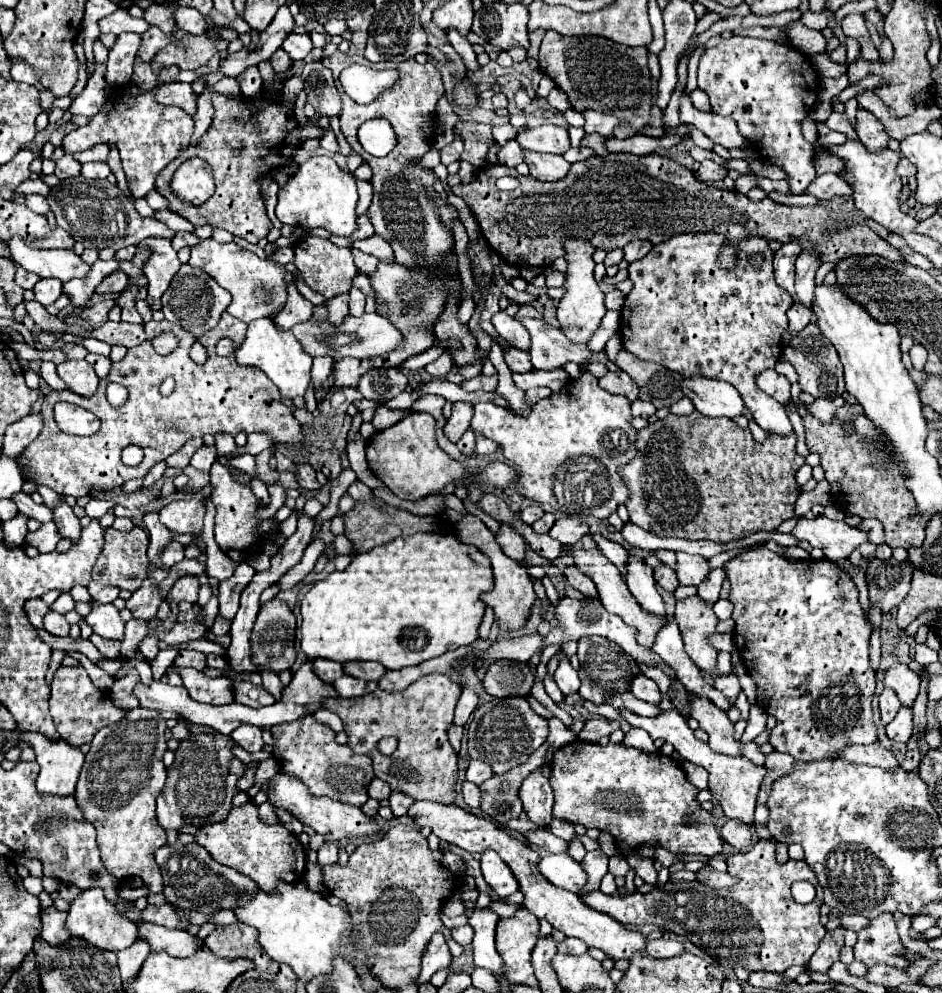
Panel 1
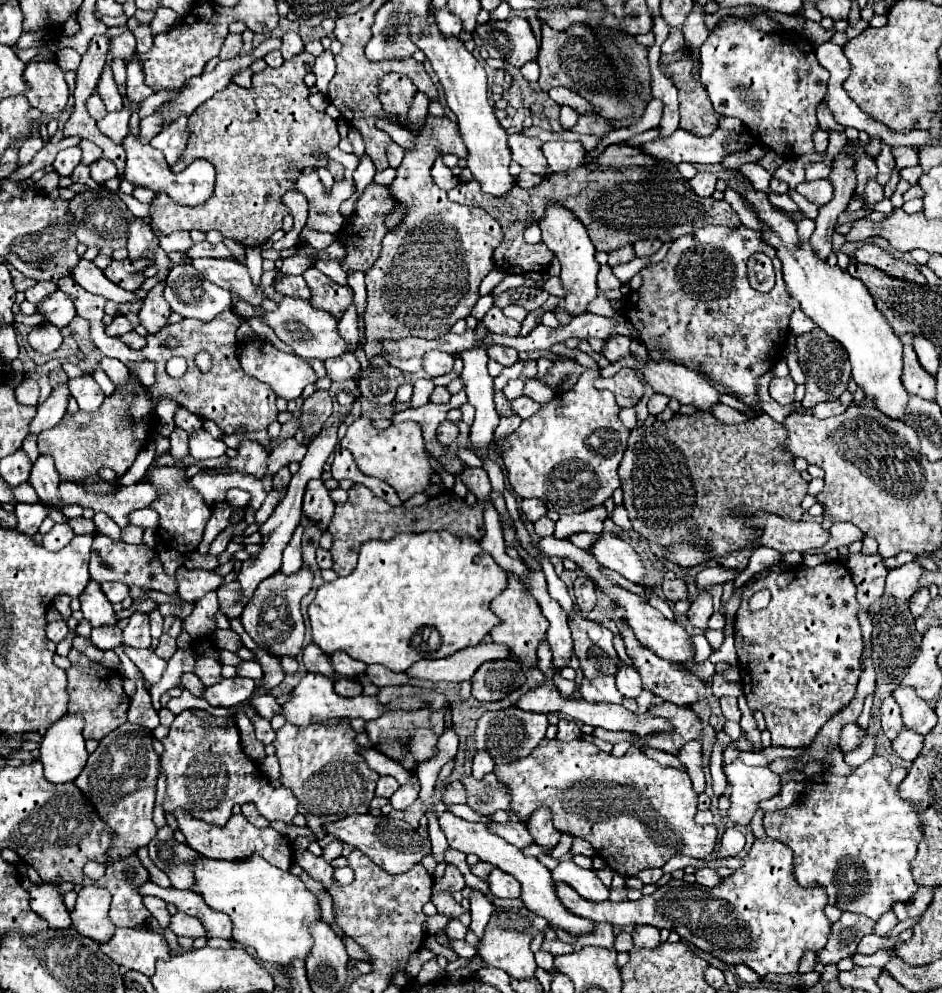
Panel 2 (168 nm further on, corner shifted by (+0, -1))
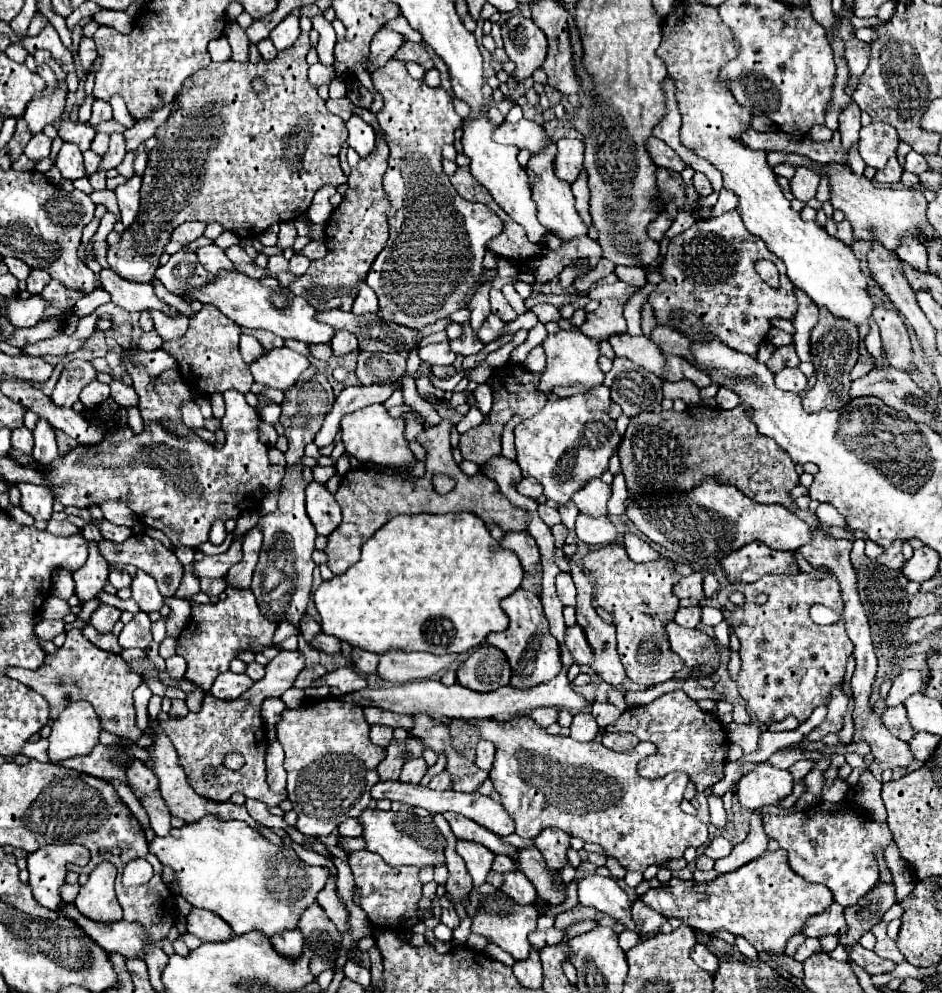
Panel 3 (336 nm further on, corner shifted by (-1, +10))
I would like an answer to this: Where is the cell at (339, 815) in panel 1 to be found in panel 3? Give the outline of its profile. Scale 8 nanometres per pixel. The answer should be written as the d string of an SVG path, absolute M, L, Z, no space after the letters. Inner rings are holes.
M366 809L358 817L364 825L364 839L366 847L372 853L378 853L388 865L402 867L402 865L414 865L418 869L422 867L436 867L446 865L444 849L446 839L434 825L432 815L418 817L414 813L396 813L396 811L380 811L380 809Z

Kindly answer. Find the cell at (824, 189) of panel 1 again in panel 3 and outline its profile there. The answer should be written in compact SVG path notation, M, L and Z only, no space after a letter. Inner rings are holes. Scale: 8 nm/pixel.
M796 167L796 175L790 179L790 187L792 187L792 195L796 199L800 199L802 203L806 203L808 199L812 199L816 195L820 183L820 175L812 173L806 167Z

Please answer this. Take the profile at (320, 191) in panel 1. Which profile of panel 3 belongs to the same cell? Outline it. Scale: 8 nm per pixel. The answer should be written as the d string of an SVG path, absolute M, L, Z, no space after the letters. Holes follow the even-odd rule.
M284 221L280 223L280 233L278 233L278 249L290 249L294 245L294 239L296 239L296 227L294 227L294 221Z

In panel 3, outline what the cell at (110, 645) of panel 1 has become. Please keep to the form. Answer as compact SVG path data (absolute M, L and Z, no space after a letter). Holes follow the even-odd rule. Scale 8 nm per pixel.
M100 605L94 613L92 613L92 619L90 619L90 625L94 629L98 629L100 633L108 633L112 631L114 623L120 619L122 611L116 609L116 607L110 607L110 605Z

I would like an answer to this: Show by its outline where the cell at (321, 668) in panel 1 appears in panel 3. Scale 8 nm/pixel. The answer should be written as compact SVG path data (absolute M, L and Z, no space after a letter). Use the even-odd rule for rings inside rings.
M306 615L306 617L302 617L302 625L300 625L300 633L302 633L302 637L310 643L312 641L312 637L314 635L318 635L320 633L320 625L310 617L310 615Z

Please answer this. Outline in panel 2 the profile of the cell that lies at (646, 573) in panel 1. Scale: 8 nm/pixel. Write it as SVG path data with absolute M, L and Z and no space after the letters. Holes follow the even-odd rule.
M603 532L597 544L593 546L591 554L609 570L615 570L623 578L635 584L643 584L647 576L647 568L641 556L633 550L631 544L617 538L615 534Z

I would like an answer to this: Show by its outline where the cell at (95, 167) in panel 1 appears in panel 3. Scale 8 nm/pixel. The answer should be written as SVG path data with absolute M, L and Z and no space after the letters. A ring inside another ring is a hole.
M96 133L96 137L94 137L90 149L92 149L94 153L98 153L98 155L104 155L106 149L108 149L108 139L110 139L108 133Z

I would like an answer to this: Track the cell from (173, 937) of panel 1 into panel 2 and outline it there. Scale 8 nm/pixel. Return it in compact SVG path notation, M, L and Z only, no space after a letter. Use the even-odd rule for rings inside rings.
M117 928L115 936L101 944L101 950L127 970L137 970L145 976L153 974L157 960L169 960L171 952L161 934L153 930Z

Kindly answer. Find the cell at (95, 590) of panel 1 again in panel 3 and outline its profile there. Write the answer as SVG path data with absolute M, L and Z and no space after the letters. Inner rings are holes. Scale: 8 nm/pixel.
M110 571L110 583L116 587L116 589L122 589L122 587L130 587L132 583L132 575L128 571Z

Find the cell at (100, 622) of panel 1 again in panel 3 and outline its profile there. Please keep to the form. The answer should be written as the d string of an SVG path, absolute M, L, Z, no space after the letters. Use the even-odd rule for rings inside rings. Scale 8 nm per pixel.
M90 541L88 559L82 569L76 569L72 573L76 581L76 597L84 603L90 599L96 599L98 591L102 591L104 583L108 581L108 565L106 559L98 553L98 543Z

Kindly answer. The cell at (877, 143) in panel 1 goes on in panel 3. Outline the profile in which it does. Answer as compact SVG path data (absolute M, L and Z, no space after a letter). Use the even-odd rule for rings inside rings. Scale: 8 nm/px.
M892 157L892 159L890 159L890 163L886 165L886 169L878 171L878 173L874 175L874 179L876 179L878 183L890 185L890 183L898 183L898 181L900 181L900 177L902 177L902 173L904 173L902 165L896 161L896 157Z

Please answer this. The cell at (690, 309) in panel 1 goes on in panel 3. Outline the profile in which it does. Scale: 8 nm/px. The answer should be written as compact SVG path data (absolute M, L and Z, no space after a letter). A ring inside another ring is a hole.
M738 211L696 221L688 231L676 235L668 245L662 275L664 281L648 295L658 325L670 325L670 313L676 309L698 315L722 343L746 355L756 355L758 345L766 341L766 333L772 327L770 319L794 319L798 309L784 263L766 249L760 237L754 237L742 225ZM760 259L772 261L778 267L780 289L772 289L760 279L754 269Z

